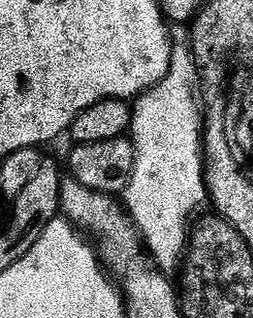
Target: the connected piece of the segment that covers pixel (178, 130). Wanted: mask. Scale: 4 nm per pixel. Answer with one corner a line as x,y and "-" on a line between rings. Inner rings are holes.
177,27
174,32
172,45
172,65
162,78
149,92
144,93
135,101
132,111
130,139
136,147
134,158
134,174
128,187
122,193
122,204
144,242
144,247
157,268
165,274
177,271
183,261
188,246
190,229
193,227
192,215
203,204
209,203
208,187
204,185
204,149
202,147
202,104
198,99
200,69
192,53
192,38
189,29

